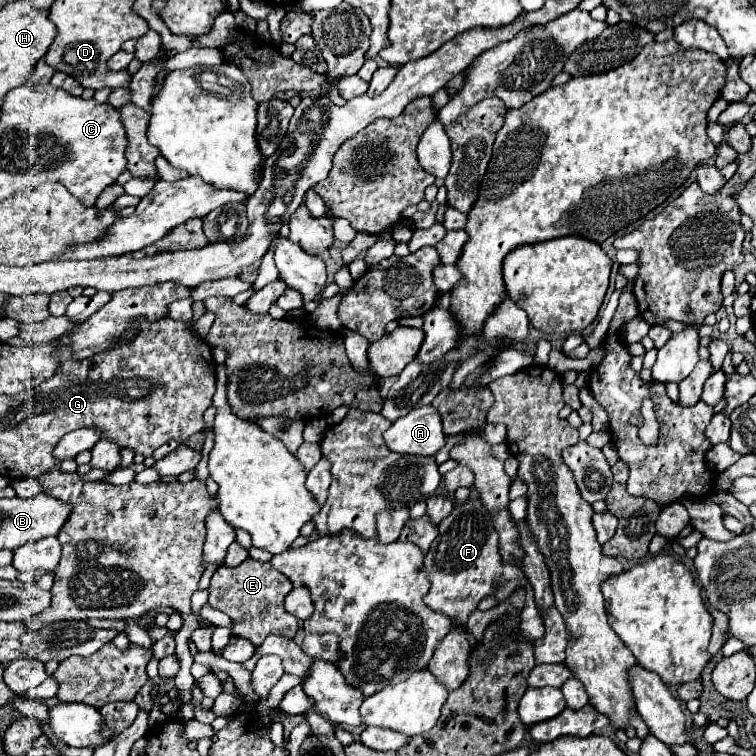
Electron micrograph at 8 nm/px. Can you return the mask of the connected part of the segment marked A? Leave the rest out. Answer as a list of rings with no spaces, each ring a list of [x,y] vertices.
[[[422,406],[392,422],[384,432],[384,440],[392,452],[434,456],[444,446],[446,436],[438,410],[434,406]]]

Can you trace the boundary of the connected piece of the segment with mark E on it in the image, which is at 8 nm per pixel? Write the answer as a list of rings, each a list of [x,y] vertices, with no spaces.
[[[246,558],[240,566],[228,568],[220,566],[210,582],[208,602],[228,614],[234,622],[234,634],[250,640],[256,648],[264,642],[264,636],[280,634],[284,638],[294,638],[298,630],[298,620],[284,610],[284,598],[292,590],[292,582],[272,568],[270,562],[254,562]]]

